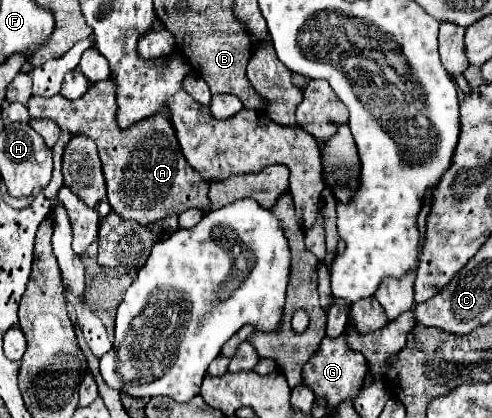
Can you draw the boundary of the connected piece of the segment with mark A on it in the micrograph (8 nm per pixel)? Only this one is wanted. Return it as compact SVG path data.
M114 78L102 80L98 84L92 84L90 90L78 98L78 100L66 100L64 96L56 94L50 98L44 96L32 96L28 100L28 110L32 118L50 118L54 120L62 132L68 132L70 136L76 134L84 134L92 140L96 140L98 152L100 152L100 160L102 160L102 168L104 168L104 178L106 178L106 186L108 186L108 202L112 206L112 210L122 216L124 220L136 220L138 224L152 224L160 218L172 216L172 214L180 214L188 208L200 208L202 212L210 212L212 204L208 198L208 182L202 180L198 176L198 172L194 172L194 168L190 168L190 164L186 162L184 154L180 152L180 144L176 138L176 130L170 122L170 110L162 108L160 112L128 126L128 128L120 128L116 122L116 82Z

